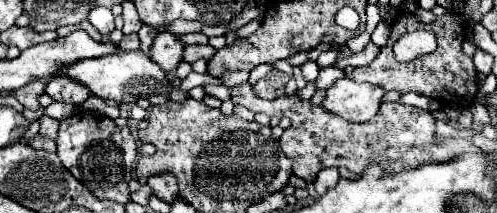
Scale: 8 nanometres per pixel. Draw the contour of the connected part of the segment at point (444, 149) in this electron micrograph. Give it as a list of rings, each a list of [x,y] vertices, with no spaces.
[[[249,82],[247,84],[241,84],[241,86],[235,86],[233,92],[231,92],[231,96],[233,96],[233,102],[235,104],[243,104],[243,106],[247,106],[253,112],[265,112],[267,116],[279,114],[279,116],[291,118],[291,126],[283,132],[283,136],[279,138],[279,144],[281,144],[281,150],[285,152],[285,156],[293,162],[293,174],[295,176],[301,176],[307,182],[309,180],[315,180],[317,172],[323,170],[323,168],[329,168],[329,166],[335,166],[335,168],[345,166],[345,168],[349,168],[355,174],[363,174],[363,170],[365,170],[367,164],[379,162],[385,172],[387,170],[391,172],[391,164],[393,164],[393,170],[397,172],[401,168],[421,164],[421,160],[423,162],[445,162],[445,160],[455,158],[461,152],[479,152],[479,148],[473,146],[465,138],[445,138],[445,140],[441,140],[441,136],[435,134],[436,120],[431,112],[427,112],[423,108],[407,106],[407,104],[401,104],[401,102],[383,102],[381,104],[381,110],[375,114],[373,120],[359,124],[359,122],[341,120],[339,116],[327,116],[327,112],[321,108],[321,104],[313,104],[311,100],[303,100],[297,94],[291,94],[291,96],[283,94],[277,100],[261,100],[259,96],[253,96],[253,86]]]

